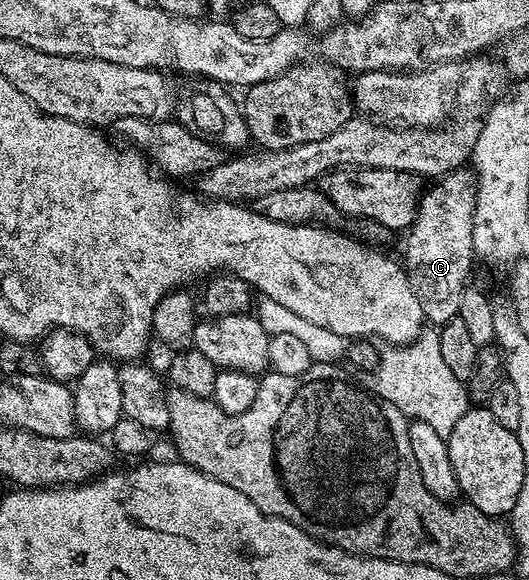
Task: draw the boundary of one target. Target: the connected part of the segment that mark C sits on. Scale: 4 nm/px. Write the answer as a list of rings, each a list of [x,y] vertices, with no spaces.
[[[460,168],[442,174],[432,183],[433,186],[424,191],[417,208],[417,217],[409,227],[405,238],[405,258],[403,265],[405,274],[411,280],[411,288],[415,288],[415,296],[419,296],[419,304],[423,308],[426,319],[433,324],[444,324],[459,315],[459,300],[463,300],[463,292],[470,285],[469,273],[473,270],[473,221],[475,220],[475,200],[477,199],[477,180],[469,168]]]

